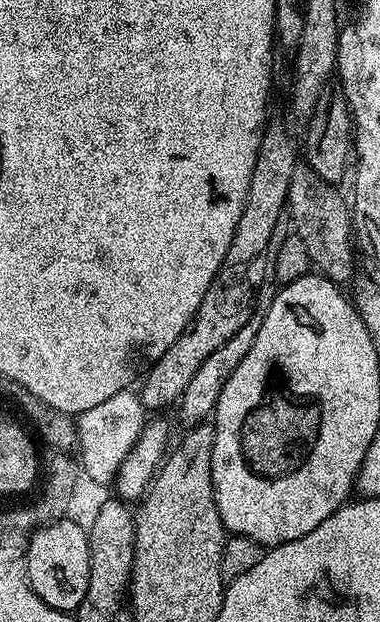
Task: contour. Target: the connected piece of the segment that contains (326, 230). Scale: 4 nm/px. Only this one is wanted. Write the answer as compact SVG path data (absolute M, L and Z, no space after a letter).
M298 164L292 173L286 207L289 211L292 229L306 245L310 263L325 277L338 285L344 285L353 274L352 211L341 198L332 183L327 183L307 164Z

